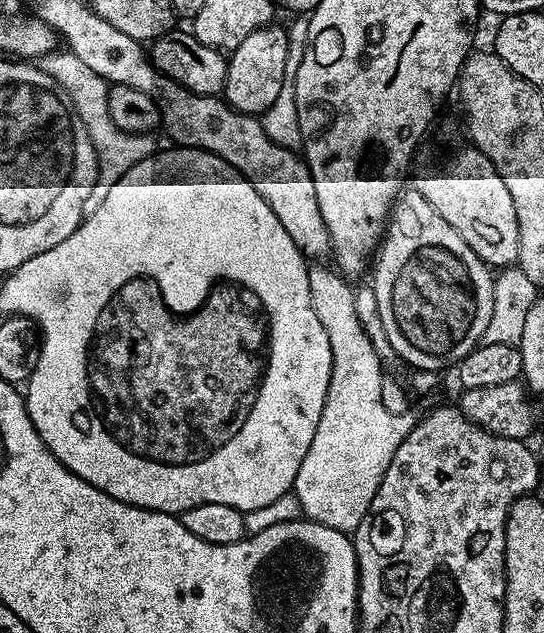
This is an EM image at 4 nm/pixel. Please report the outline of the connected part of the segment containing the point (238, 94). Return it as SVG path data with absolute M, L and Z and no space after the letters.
M271 25L248 33L235 51L229 52L226 64L224 98L241 115L261 116L276 101L284 85L284 65L292 62L288 51L290 32L285 26Z

